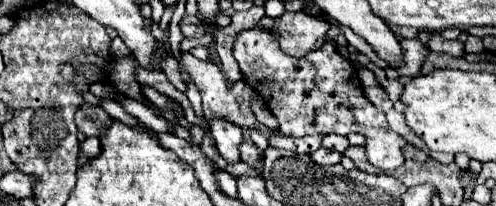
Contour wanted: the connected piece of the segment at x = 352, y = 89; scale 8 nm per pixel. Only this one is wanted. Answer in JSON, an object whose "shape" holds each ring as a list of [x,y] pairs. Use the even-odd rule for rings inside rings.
{"shape":[[[260,28],[244,30],[234,42],[234,58],[240,64],[244,80],[258,84],[270,112],[278,118],[280,132],[286,136],[342,134],[358,132],[366,138],[366,156],[380,170],[396,170],[404,164],[406,140],[390,130],[384,112],[378,112],[364,96],[364,88],[350,60],[336,52],[336,44],[324,44],[304,58],[292,58],[278,46],[278,38]],[[300,60],[308,60],[308,70],[300,70]]]}

